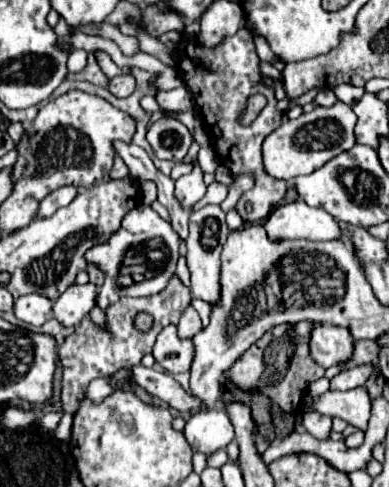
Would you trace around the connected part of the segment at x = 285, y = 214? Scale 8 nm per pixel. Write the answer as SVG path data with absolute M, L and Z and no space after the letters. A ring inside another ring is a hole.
M297 200L293 204L277 206L269 214L269 218L263 226L265 226L265 232L271 240L299 240L299 238L305 238L305 240L335 240L335 238L341 236L339 226L337 226L337 222L333 220L331 214L327 214L321 208L311 208L301 200Z

